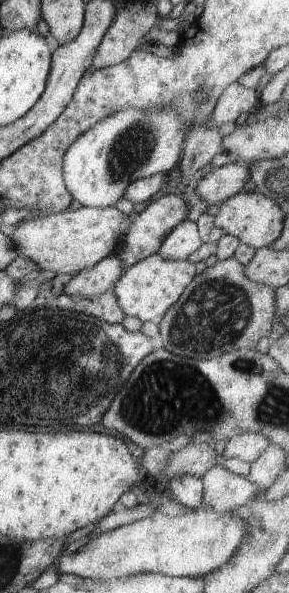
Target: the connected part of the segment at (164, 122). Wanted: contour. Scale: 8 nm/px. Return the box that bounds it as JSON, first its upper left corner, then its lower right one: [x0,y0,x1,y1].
[63,109,185,209]

